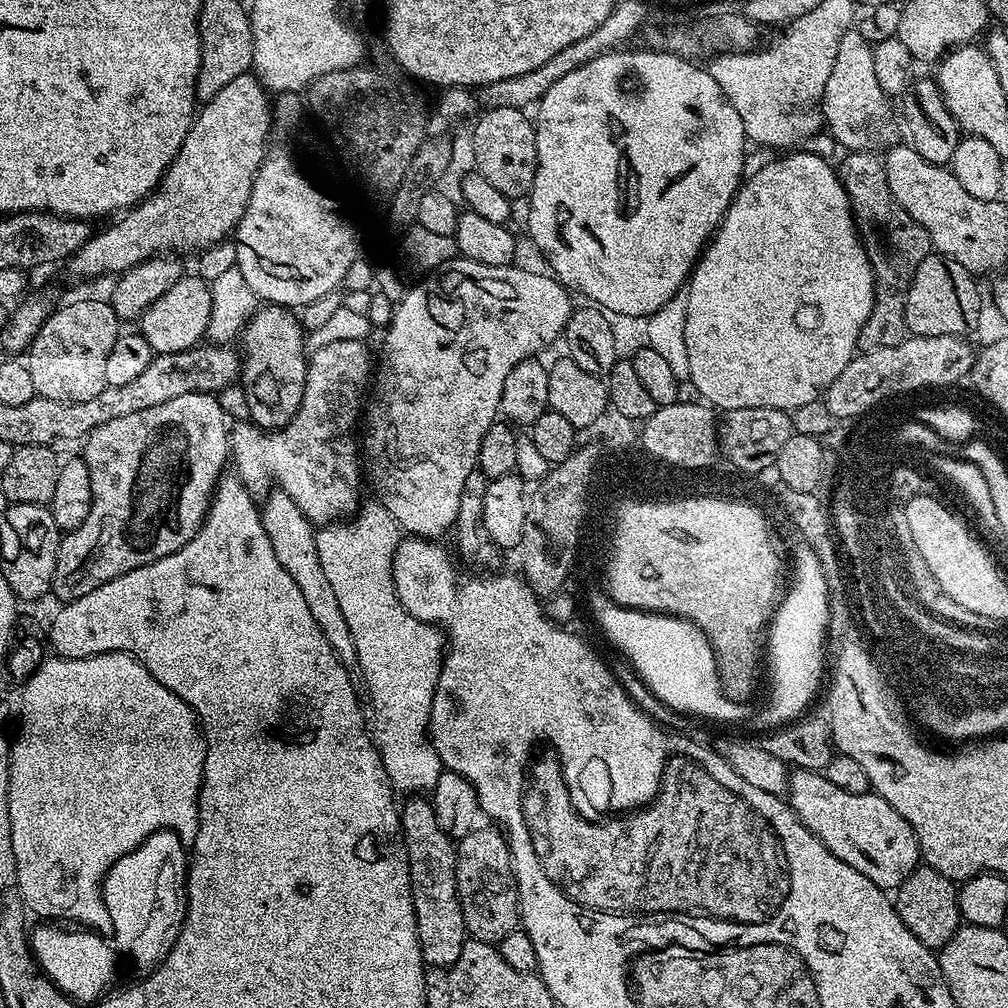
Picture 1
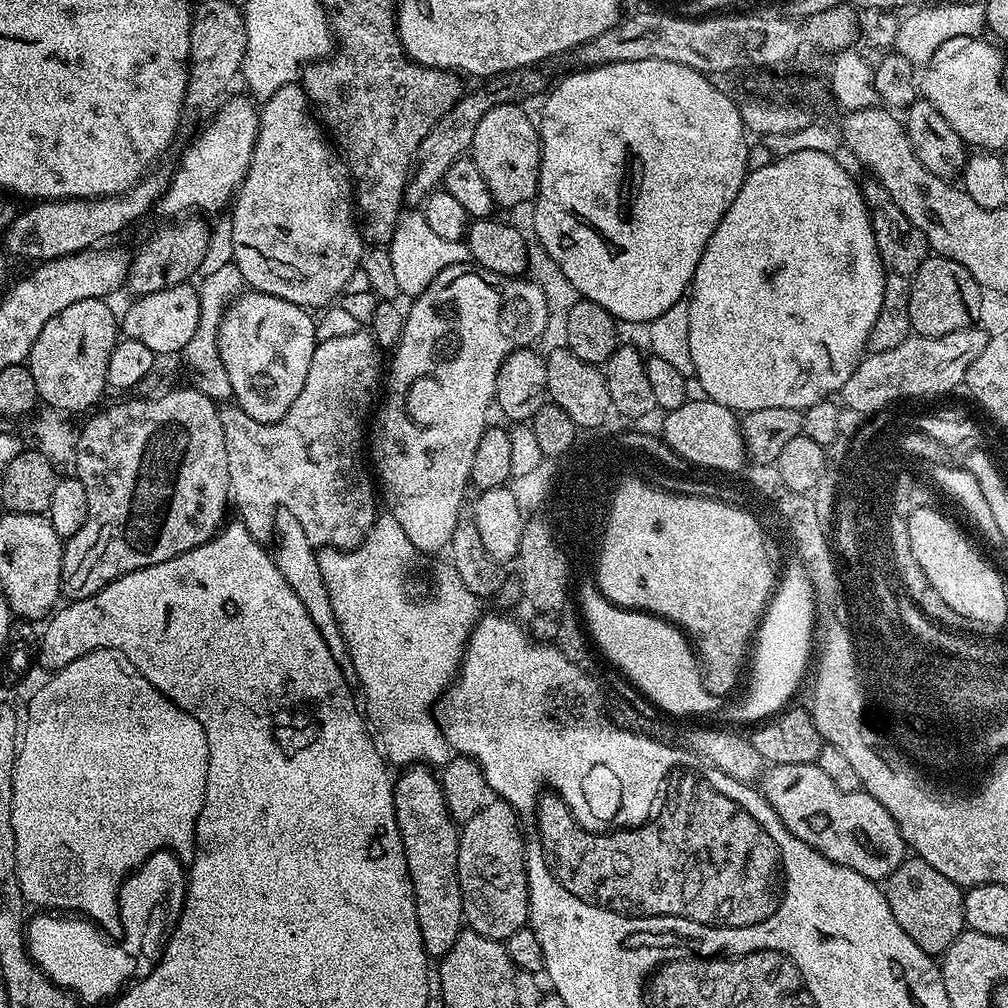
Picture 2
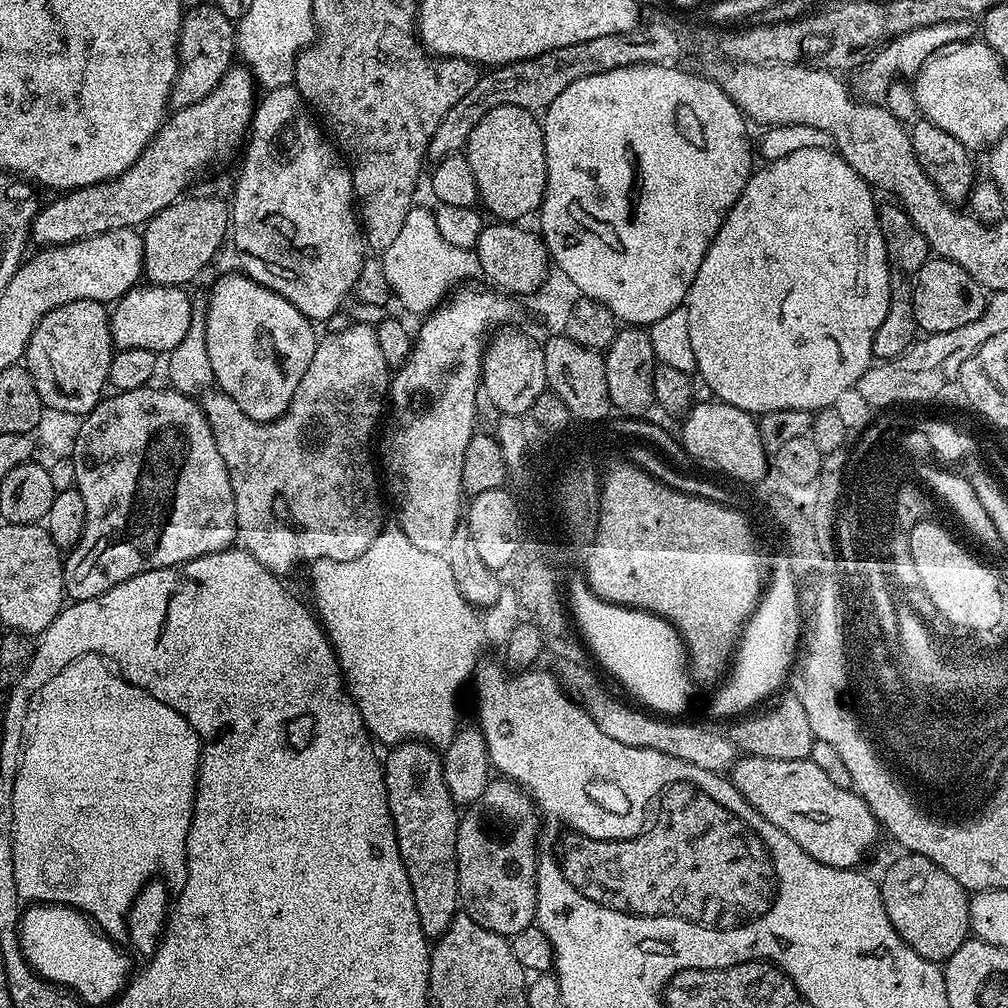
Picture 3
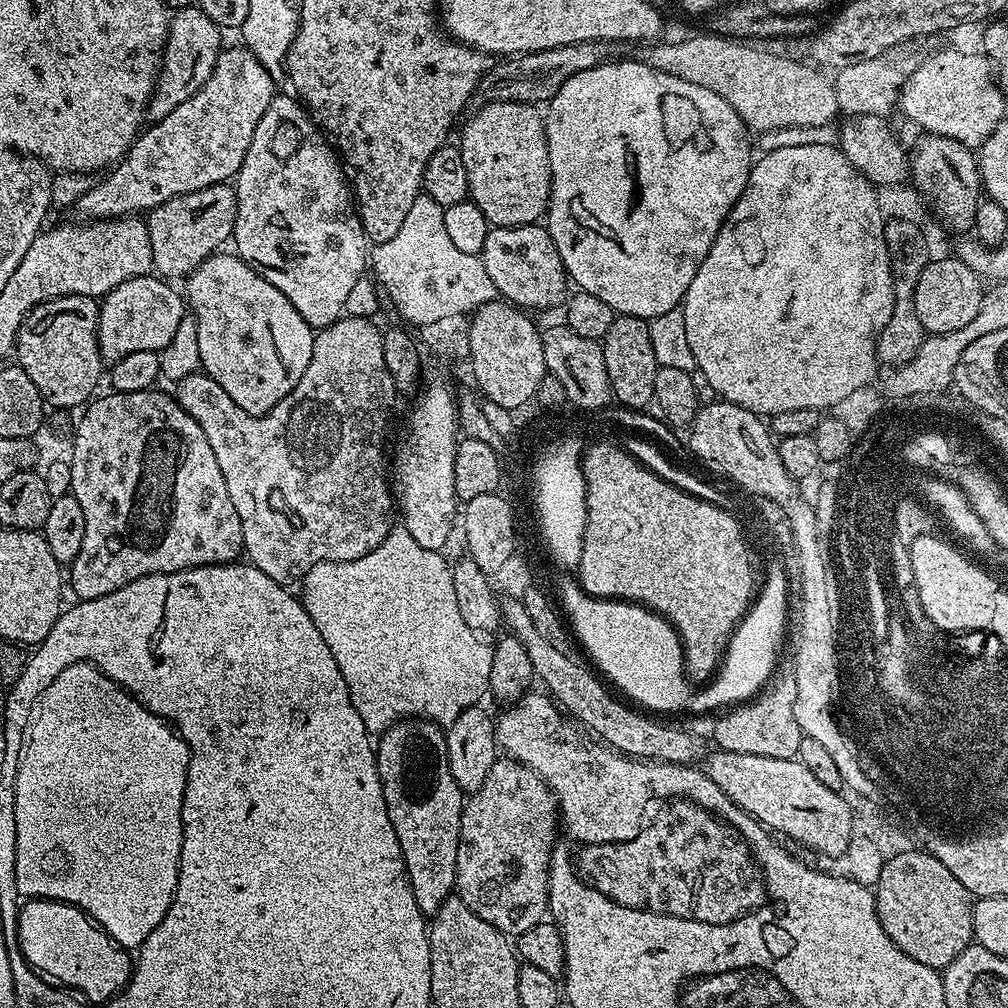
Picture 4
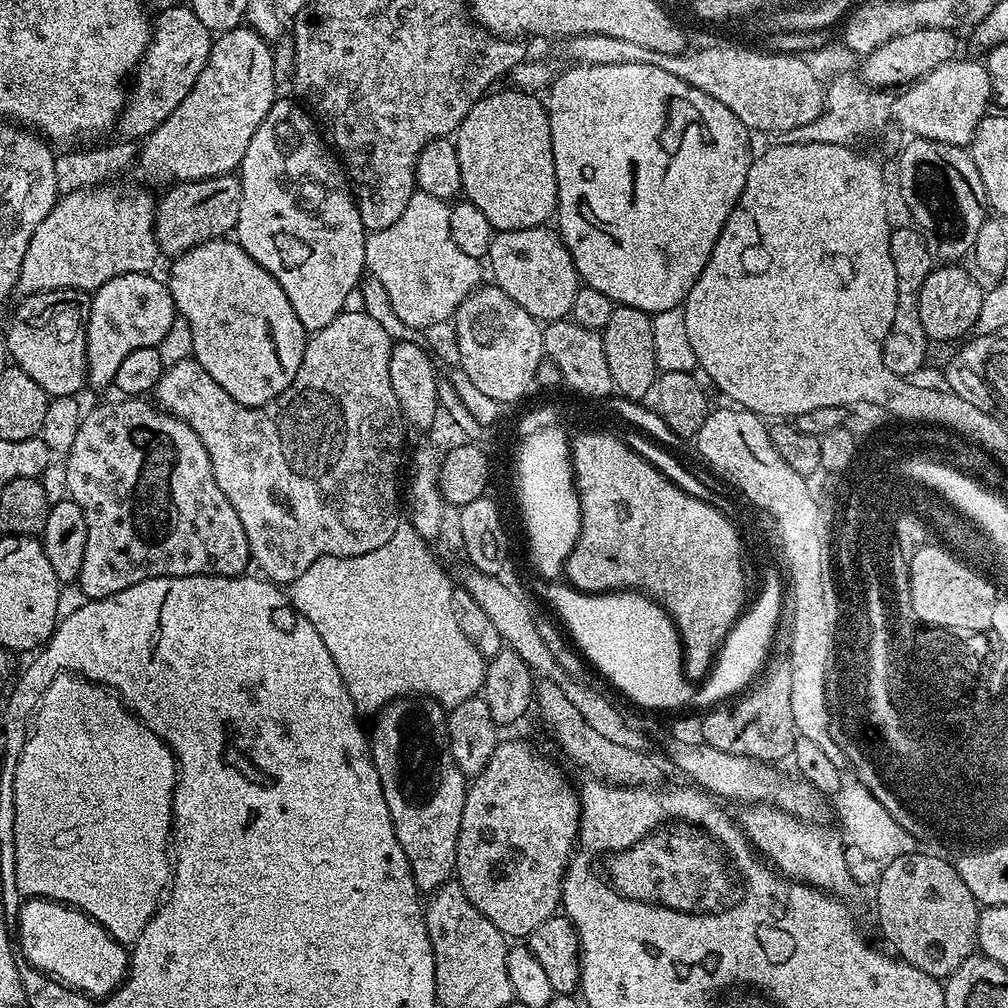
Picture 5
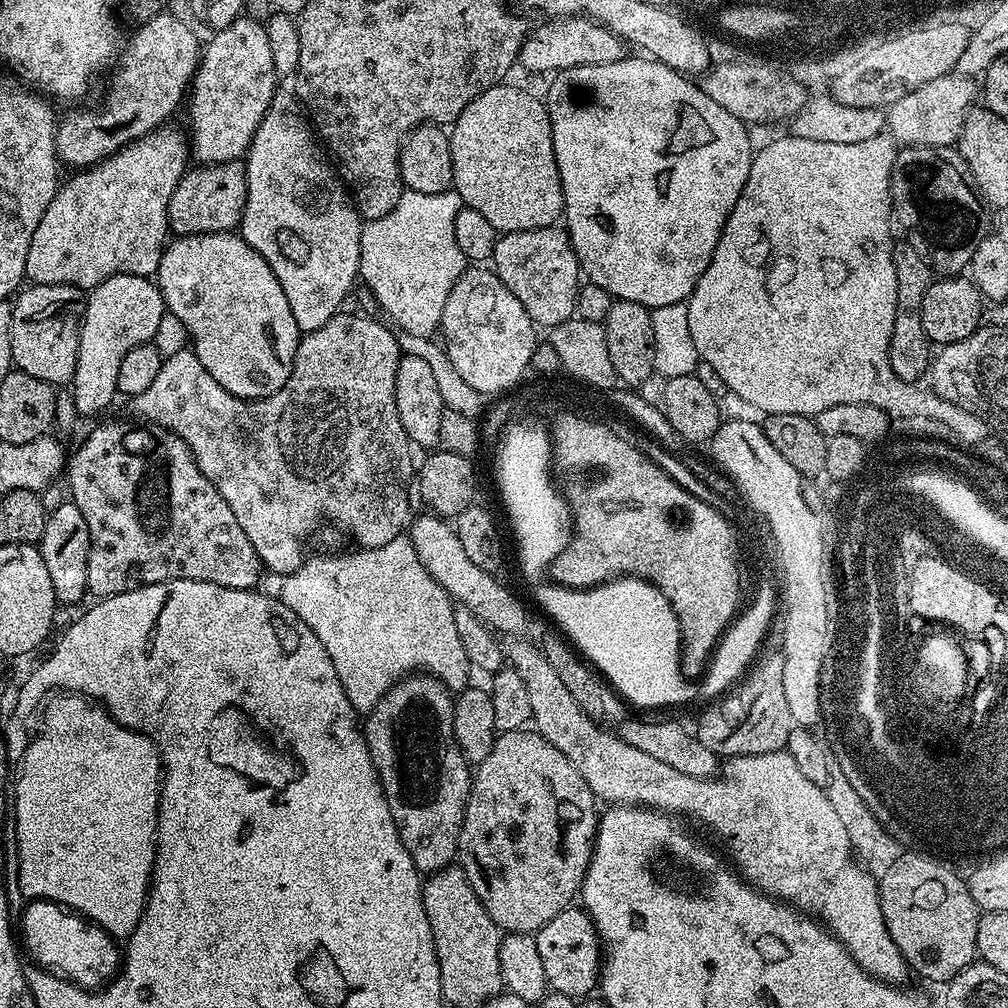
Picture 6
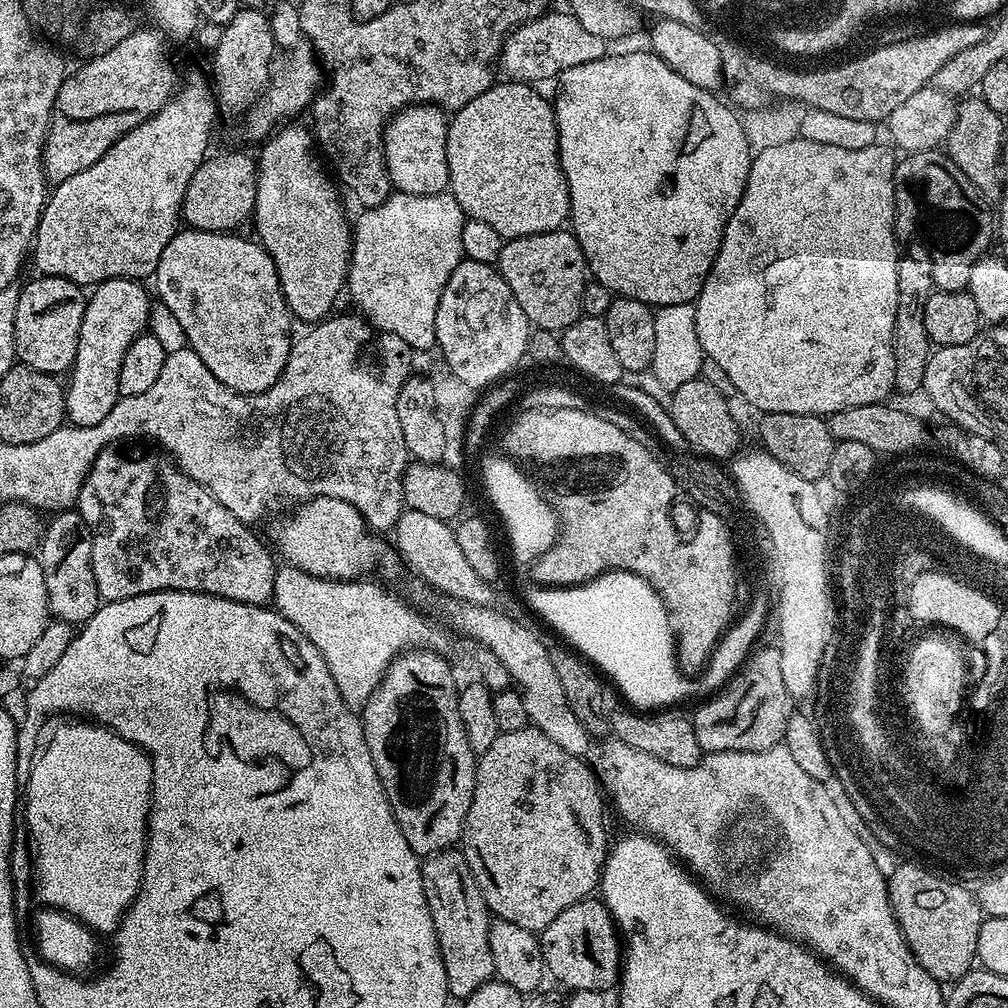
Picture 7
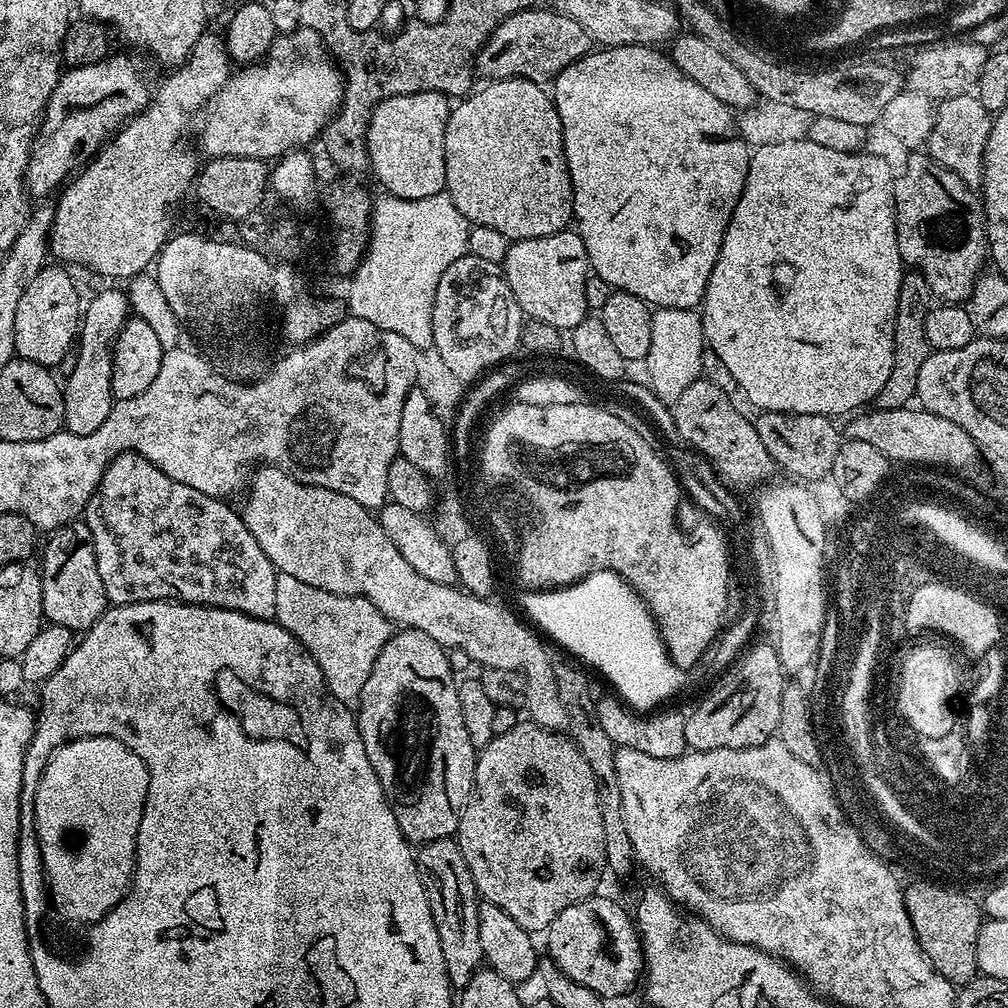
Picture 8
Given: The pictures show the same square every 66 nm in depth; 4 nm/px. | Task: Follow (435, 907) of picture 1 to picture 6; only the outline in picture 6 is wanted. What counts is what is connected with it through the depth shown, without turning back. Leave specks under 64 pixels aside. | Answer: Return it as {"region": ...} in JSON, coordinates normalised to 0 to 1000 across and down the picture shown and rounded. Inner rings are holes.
{"region":[[[406,669],[400,675],[395,676],[385,688],[380,690],[373,701],[363,707],[363,713],[359,718],[361,735],[365,738],[367,752],[373,761],[373,767],[377,769],[377,775],[383,788],[383,796],[387,800],[387,808],[391,812],[391,819],[411,855],[411,859],[418,867],[428,867],[445,860],[453,852],[454,838],[456,835],[456,820],[460,814],[460,805],[464,799],[464,786],[468,782],[469,767],[466,765],[464,753],[458,748],[454,736],[450,732],[450,690],[441,679],[425,669]]]}

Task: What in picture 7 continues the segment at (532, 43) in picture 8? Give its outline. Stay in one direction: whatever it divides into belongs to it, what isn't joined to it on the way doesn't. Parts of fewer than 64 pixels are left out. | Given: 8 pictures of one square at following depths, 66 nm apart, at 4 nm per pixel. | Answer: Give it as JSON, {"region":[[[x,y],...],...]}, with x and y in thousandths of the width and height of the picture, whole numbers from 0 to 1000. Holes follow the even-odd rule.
{"region":[[[545,10],[533,20],[516,24],[503,36],[496,51],[495,70],[500,70],[508,81],[551,80],[562,69],[581,62],[595,60],[601,55],[601,42],[593,34],[585,34],[566,11]]]}

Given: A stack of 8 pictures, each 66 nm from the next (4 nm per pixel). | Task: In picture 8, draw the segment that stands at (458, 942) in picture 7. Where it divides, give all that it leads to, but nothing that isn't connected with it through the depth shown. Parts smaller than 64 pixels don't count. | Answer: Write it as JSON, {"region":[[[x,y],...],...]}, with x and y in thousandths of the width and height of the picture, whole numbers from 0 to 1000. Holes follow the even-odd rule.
{"region":[[[448,831],[416,838],[412,851],[427,895],[427,907],[431,907],[435,935],[438,935],[438,950],[442,950],[444,969],[449,981],[458,981],[480,956],[478,935],[474,931],[474,903],[478,893],[470,879],[466,859],[462,859],[462,851],[458,851],[458,843]]]}

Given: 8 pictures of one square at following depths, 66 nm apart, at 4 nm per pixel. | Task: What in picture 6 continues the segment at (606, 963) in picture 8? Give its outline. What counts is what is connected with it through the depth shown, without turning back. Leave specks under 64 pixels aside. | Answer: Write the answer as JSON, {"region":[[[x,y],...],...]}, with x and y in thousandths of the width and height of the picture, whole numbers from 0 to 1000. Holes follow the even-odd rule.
{"region":[[[564,899],[558,902],[530,928],[547,983],[568,990],[579,990],[592,983],[597,963],[597,934],[589,915],[578,900]]]}

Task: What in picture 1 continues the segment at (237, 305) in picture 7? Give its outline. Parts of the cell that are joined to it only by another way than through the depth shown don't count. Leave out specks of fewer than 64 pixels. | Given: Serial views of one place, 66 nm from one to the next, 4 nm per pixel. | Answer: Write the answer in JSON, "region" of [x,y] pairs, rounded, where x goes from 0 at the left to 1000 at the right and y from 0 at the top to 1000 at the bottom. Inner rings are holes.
{"region":[[[276,302],[255,305],[240,328],[241,337],[237,380],[246,393],[249,420],[263,427],[283,425],[298,405],[308,356],[295,311]]]}

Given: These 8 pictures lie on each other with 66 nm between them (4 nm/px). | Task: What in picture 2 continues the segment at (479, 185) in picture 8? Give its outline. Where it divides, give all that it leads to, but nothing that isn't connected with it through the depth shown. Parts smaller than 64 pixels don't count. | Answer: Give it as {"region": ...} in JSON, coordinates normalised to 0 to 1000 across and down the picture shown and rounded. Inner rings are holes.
{"region":[[[515,102],[511,103],[495,103],[490,105],[483,111],[478,117],[478,121],[474,121],[474,129],[470,129],[470,137],[468,138],[468,145],[466,148],[466,158],[472,162],[474,169],[478,169],[478,177],[482,177],[482,185],[486,187],[486,192],[488,193],[489,199],[493,203],[496,202],[500,206],[512,206],[515,202],[520,202],[523,200],[531,199],[532,196],[532,186],[536,183],[536,133],[533,124],[523,115],[522,112],[516,108],[517,104]]]}

